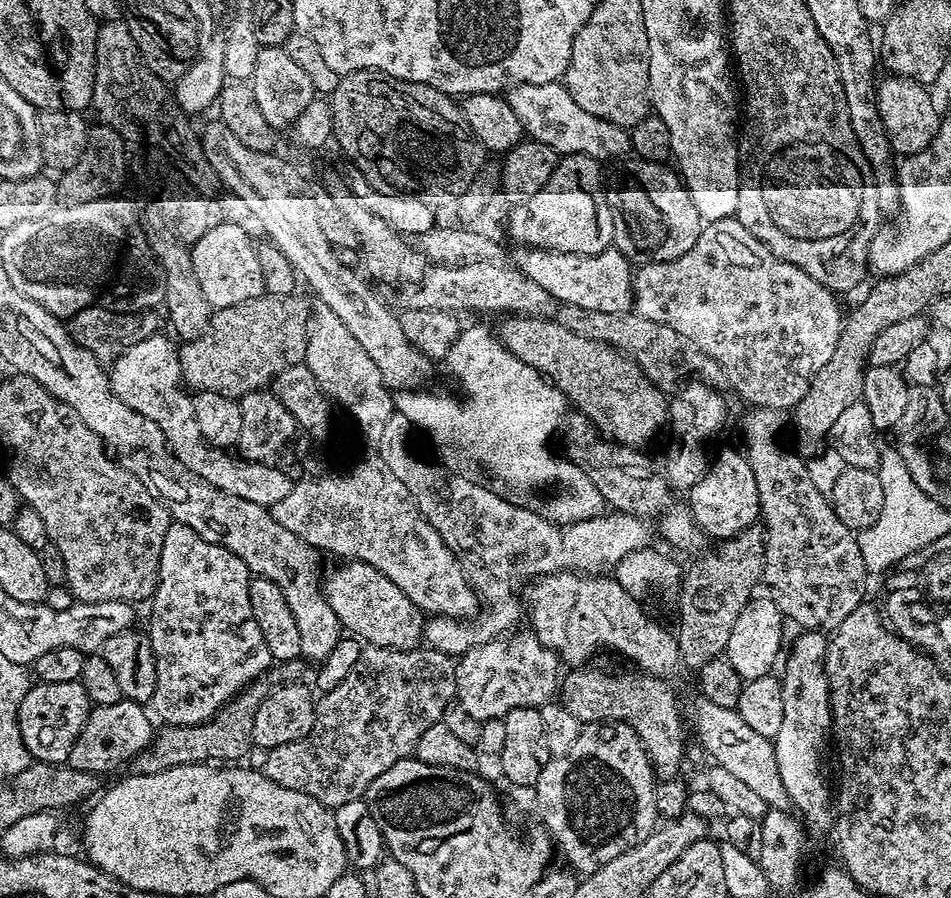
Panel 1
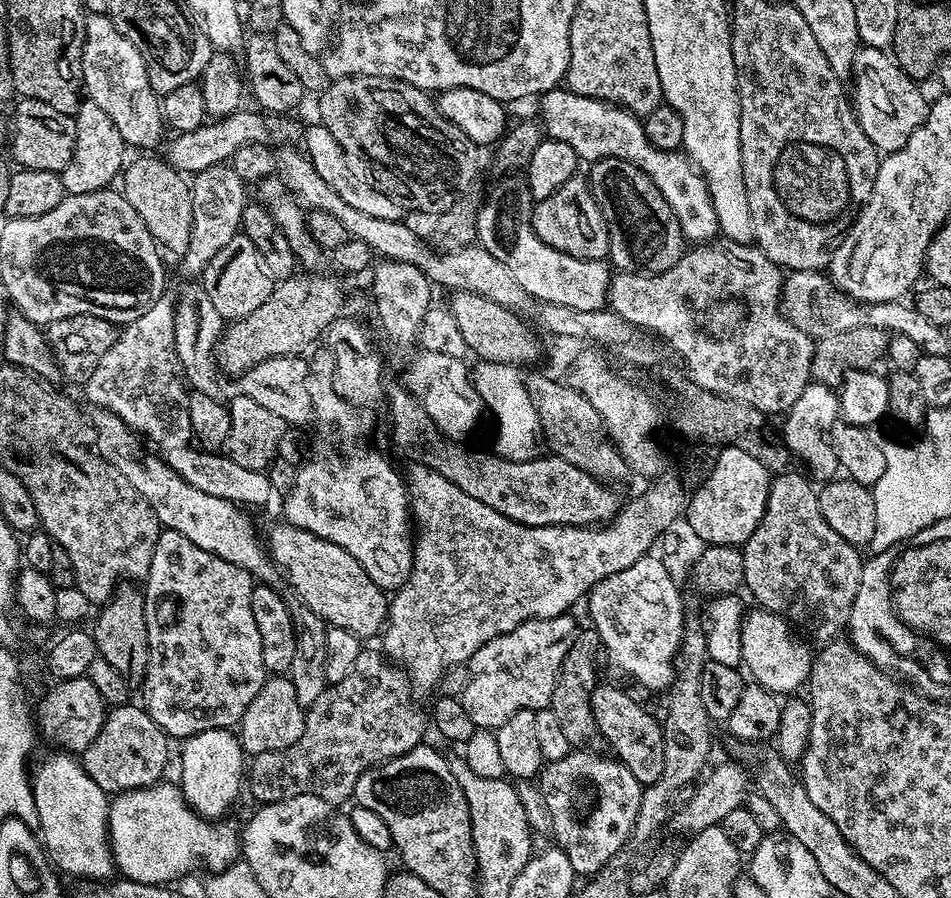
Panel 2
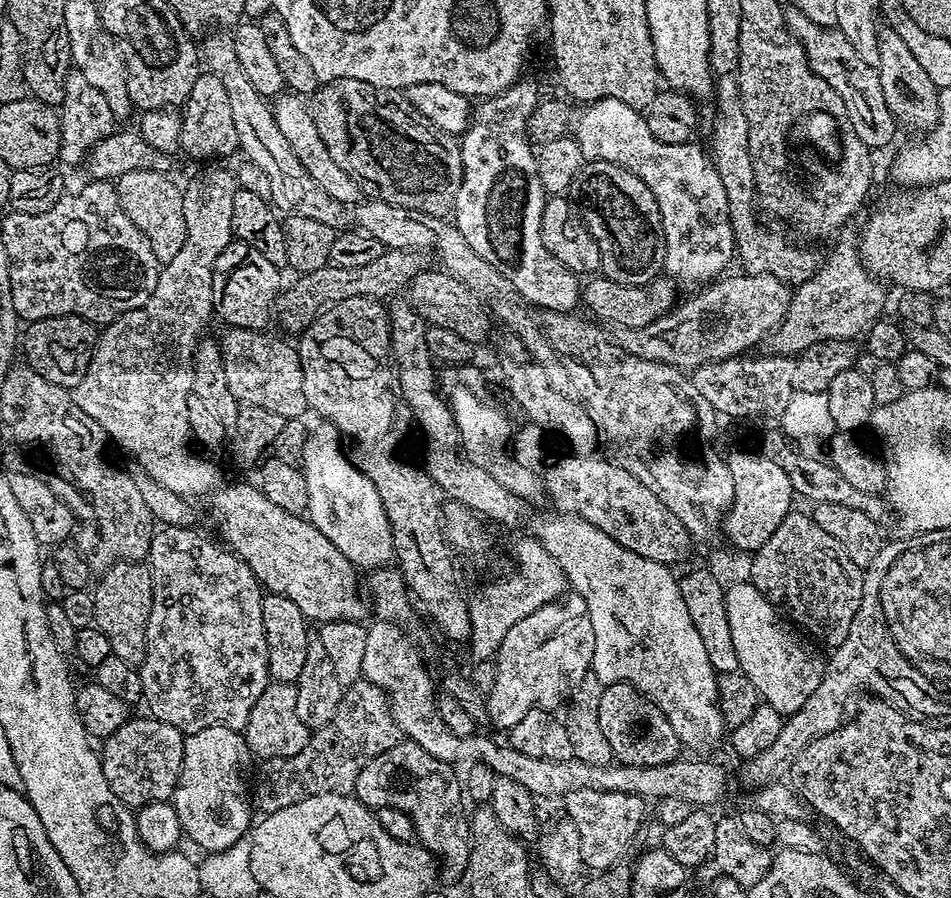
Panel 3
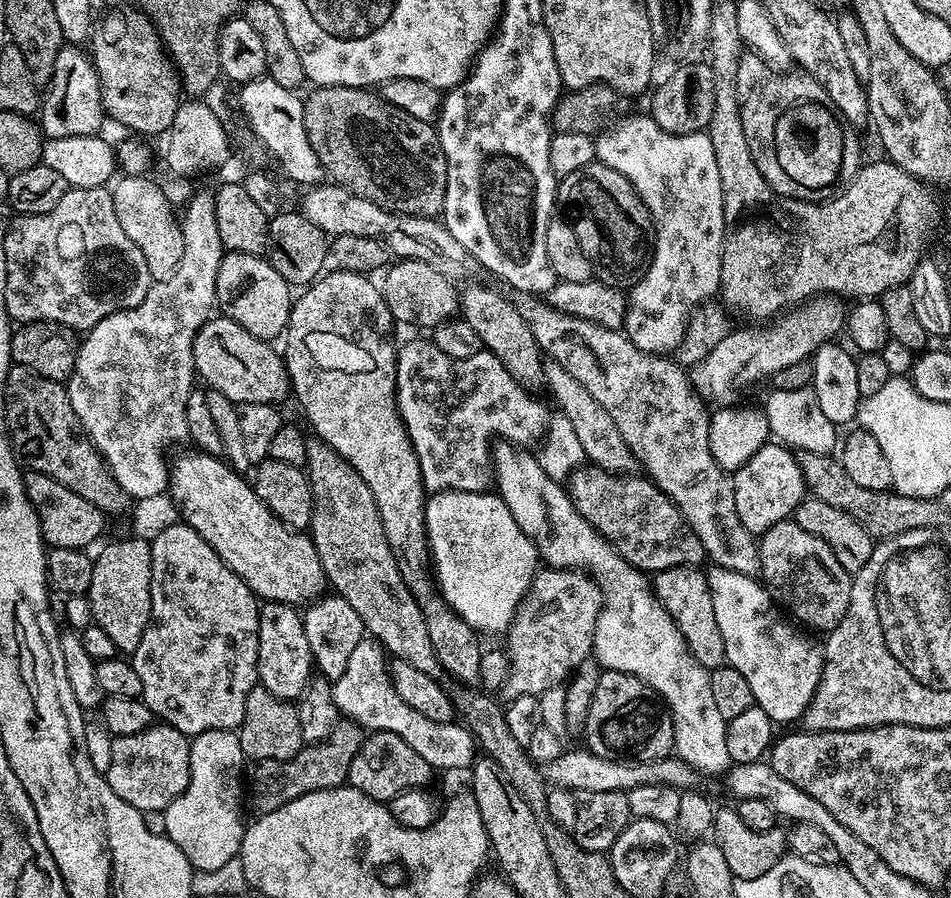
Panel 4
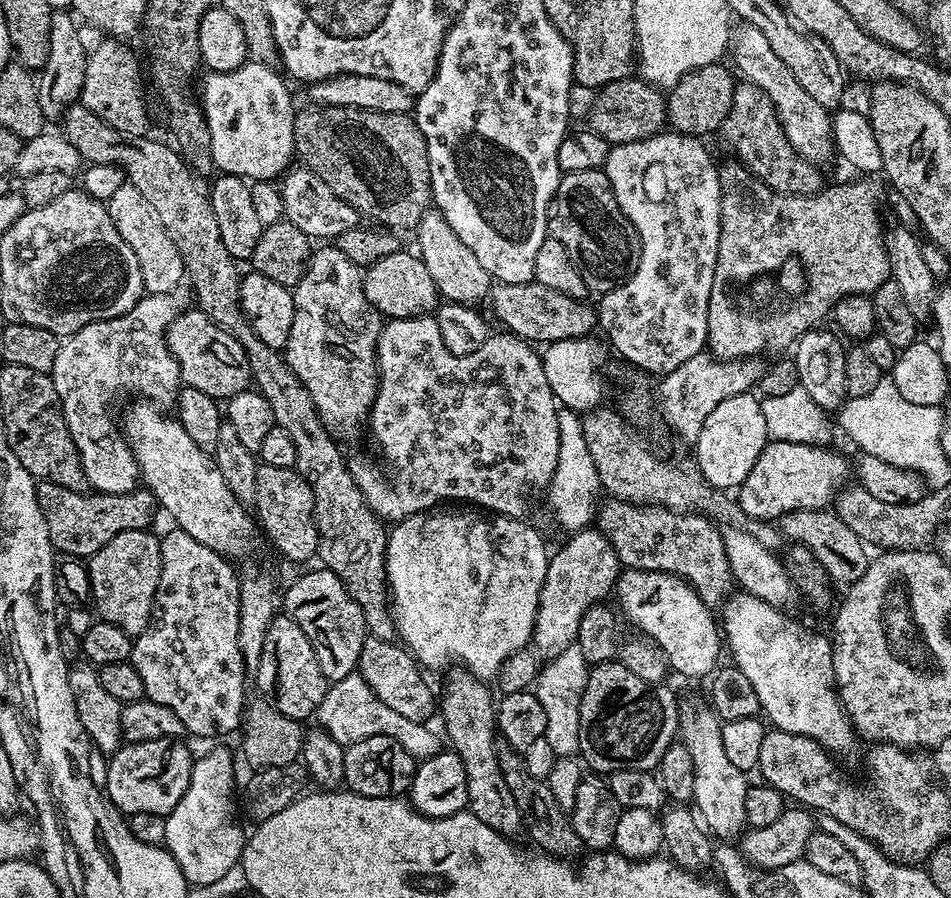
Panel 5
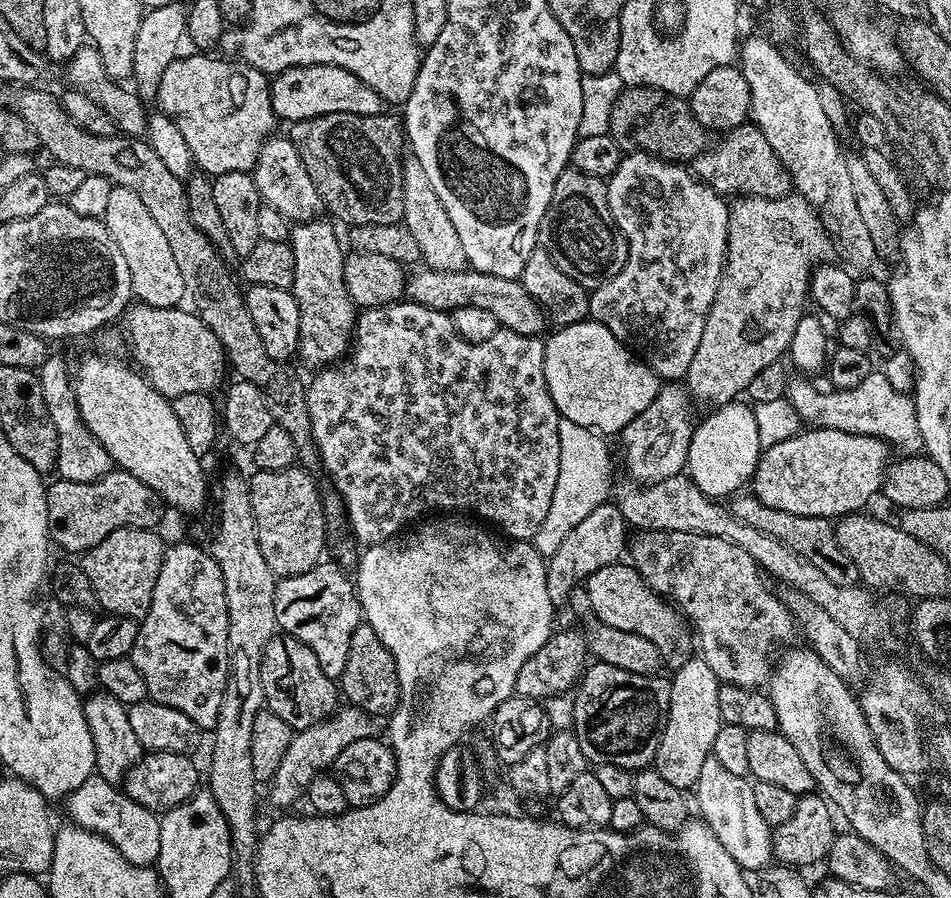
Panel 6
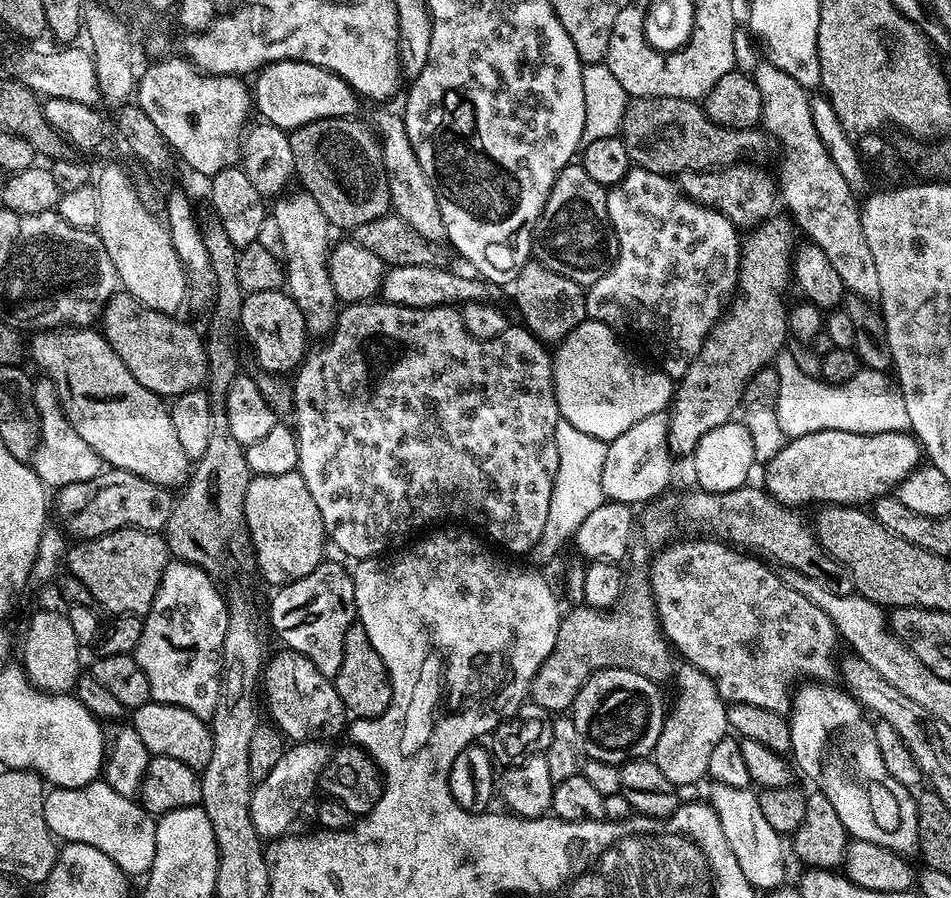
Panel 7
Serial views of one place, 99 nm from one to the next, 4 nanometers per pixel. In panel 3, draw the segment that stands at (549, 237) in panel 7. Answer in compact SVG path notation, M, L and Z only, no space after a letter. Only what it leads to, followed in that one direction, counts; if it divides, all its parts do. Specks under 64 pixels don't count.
M590 160L578 170L570 189L580 217L598 242L600 272L619 284L649 284L664 272L664 231L650 186L630 170L605 160Z

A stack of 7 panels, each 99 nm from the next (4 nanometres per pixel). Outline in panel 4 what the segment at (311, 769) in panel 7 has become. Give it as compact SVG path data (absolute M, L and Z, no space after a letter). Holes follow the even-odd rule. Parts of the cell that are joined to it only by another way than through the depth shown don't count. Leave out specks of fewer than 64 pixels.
M365 638L354 646L350 654L350 663L346 665L346 674L332 684L334 706L338 706L341 717L351 723L359 724L361 729L372 732L389 732L398 734L406 746L410 746L433 770L440 768L471 769L478 756L478 745L471 735L466 734L463 723L439 724L430 722L422 714L418 714L410 706L402 702L396 693L396 685L386 671L386 653L382 645L371 638ZM385 660L385 664L384 664Z

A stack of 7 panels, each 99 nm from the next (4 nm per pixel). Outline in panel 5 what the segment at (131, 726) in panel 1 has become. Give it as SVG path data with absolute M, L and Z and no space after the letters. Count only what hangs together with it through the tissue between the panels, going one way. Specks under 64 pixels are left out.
M158 738L150 742L121 743L117 752L111 753L108 773L103 787L113 808L121 813L141 812L144 816L163 818L178 806L182 794L186 794L194 763L193 753L188 753L185 741L180 738Z

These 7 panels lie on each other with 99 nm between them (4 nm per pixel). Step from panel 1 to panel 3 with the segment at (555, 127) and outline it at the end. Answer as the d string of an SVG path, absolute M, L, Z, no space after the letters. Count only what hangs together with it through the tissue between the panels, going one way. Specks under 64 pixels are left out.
M618 98L594 100L585 108L574 120L574 139L585 161L605 160L630 170L650 186L650 194L658 202L664 231L664 272L681 285L715 281L734 260L734 241L726 189L709 153L696 142L658 142L643 115L626 102L618 102Z

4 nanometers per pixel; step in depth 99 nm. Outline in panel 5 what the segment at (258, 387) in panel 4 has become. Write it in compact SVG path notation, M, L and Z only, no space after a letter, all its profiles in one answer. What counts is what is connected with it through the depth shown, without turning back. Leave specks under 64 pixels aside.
M181 311L166 333L168 349L178 362L183 385L201 390L217 400L227 400L234 394L247 391L252 384L252 371L246 358L246 350L240 345L238 338L219 328L215 322L208 319L206 313L191 311Z

